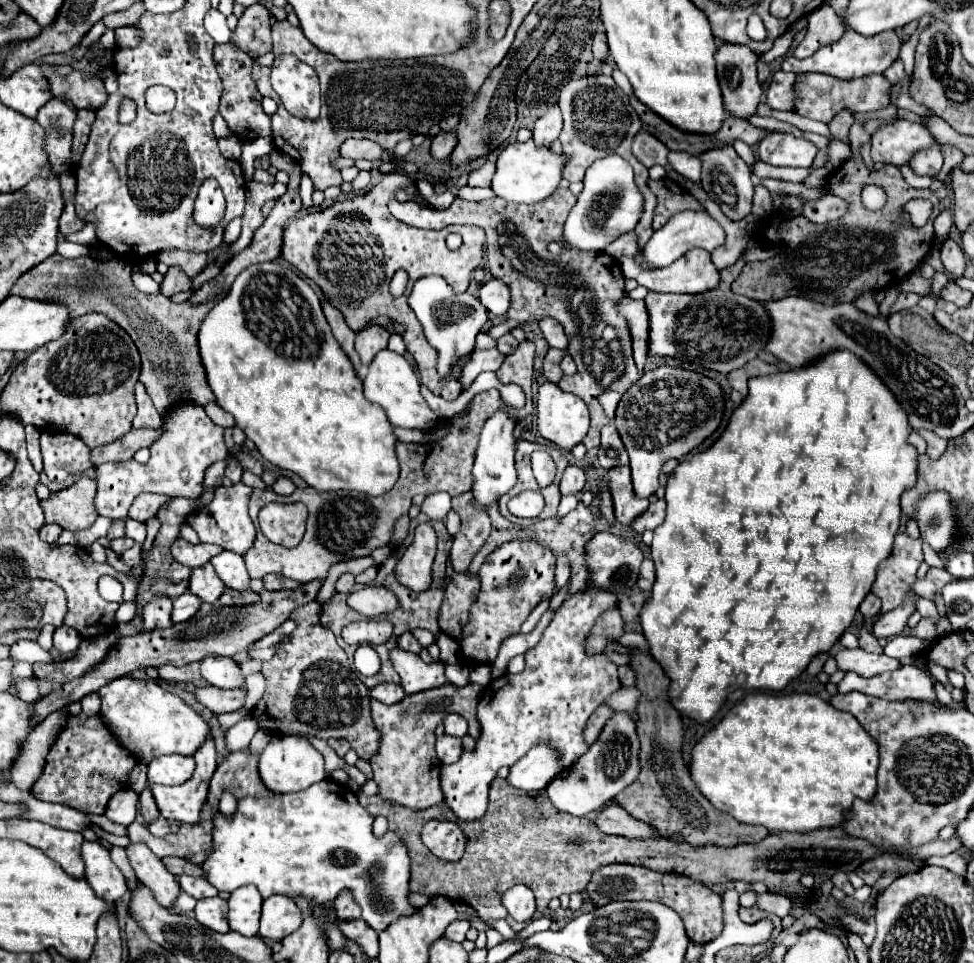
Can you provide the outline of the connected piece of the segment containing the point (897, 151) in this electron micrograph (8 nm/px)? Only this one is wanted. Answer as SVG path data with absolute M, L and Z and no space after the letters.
M905 119L895 121L893 125L881 127L871 137L871 157L887 165L909 165L913 155L935 145L933 135L919 123Z

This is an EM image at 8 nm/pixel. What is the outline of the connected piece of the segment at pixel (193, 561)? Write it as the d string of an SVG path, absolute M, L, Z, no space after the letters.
M177 539L173 545L171 545L171 557L175 561L179 561L181 565L187 565L187 567L201 567L205 563L211 561L211 557L215 557L217 553L221 553L223 549L219 545L207 545L207 543L199 543L199 545L191 545L189 541L185 539Z

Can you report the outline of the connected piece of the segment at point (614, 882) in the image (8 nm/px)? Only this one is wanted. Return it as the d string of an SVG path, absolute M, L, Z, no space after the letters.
M605 865L593 871L593 877L585 889L587 901L595 907L603 907L609 901L659 901L683 919L685 931L693 943L709 943L723 931L723 909L721 895L683 875L673 873L655 873L639 865Z

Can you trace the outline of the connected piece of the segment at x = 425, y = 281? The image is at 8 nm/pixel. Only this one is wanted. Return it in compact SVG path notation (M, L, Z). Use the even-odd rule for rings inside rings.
M439 275L423 277L413 285L411 295L409 295L409 307L413 309L415 317L419 319L427 341L437 351L437 357L439 357L437 359L437 373L443 379L439 395L443 399L453 401L463 391L463 387L459 383L459 377L451 377L453 365L455 365L457 359L463 359L463 357L473 353L475 337L489 319L487 309L481 305L481 301L477 297L473 297L469 293L455 293L455 291L447 289L445 279L439 277Z

